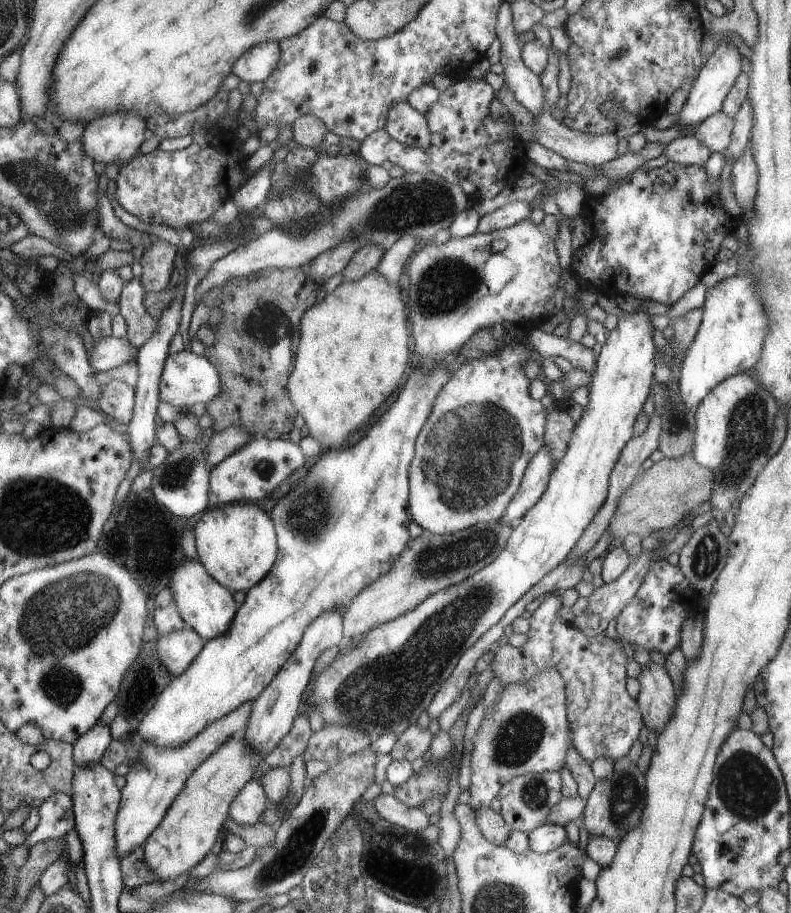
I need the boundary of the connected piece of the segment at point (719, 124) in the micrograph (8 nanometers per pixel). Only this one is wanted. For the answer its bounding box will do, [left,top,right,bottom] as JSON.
[694,111,733,154]

